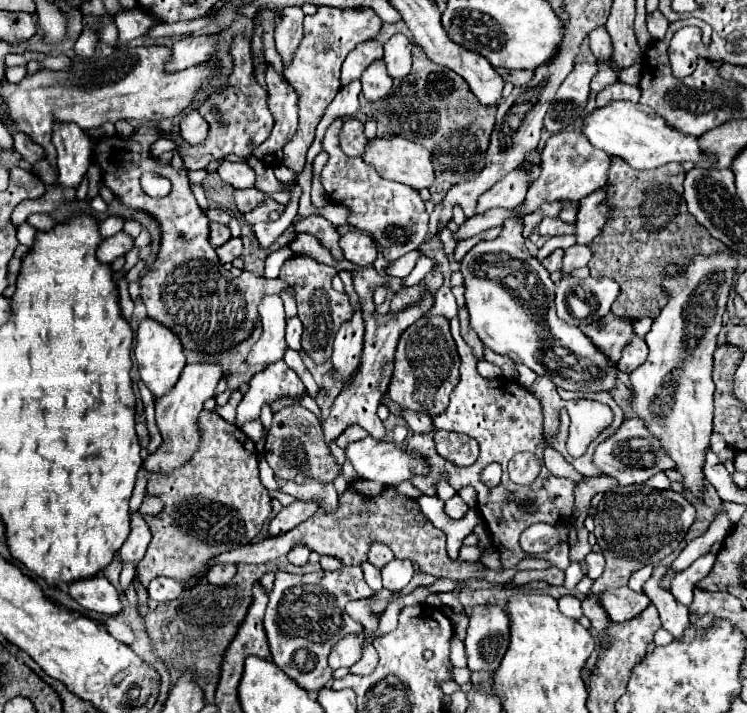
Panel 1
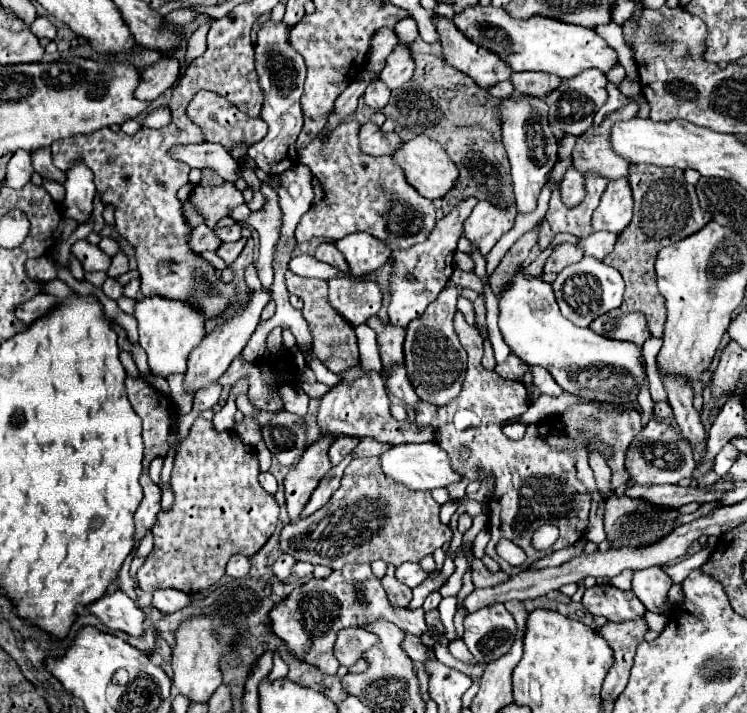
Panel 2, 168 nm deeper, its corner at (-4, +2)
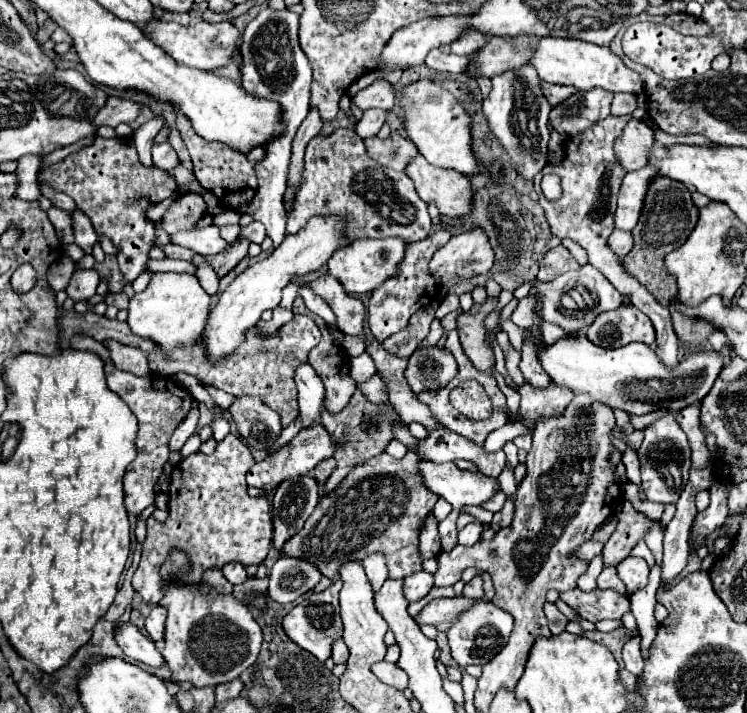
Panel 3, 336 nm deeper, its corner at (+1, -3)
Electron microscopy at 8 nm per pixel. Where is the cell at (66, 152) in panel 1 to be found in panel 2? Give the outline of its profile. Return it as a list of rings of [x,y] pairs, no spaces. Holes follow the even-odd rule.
[[[79,162],[67,172],[65,190],[67,196],[63,202],[63,214],[79,224],[89,222],[97,190],[93,184],[93,174],[89,172],[89,168],[85,168],[85,164]]]

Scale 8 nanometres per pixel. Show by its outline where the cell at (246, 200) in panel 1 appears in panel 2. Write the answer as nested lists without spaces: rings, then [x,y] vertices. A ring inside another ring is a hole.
[[[229,182],[221,186],[201,186],[197,184],[189,196],[195,210],[205,218],[205,224],[215,228],[217,220],[227,216],[229,208],[243,204],[243,194]]]

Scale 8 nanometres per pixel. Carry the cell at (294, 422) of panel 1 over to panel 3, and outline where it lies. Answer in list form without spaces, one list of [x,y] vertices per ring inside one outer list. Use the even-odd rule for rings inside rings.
[[[236,397],[236,401],[230,407],[230,413],[232,413],[234,431],[238,431],[238,435],[244,437],[248,445],[252,445],[254,449],[256,449],[256,443],[274,443],[282,431],[280,415],[268,409],[258,397]]]

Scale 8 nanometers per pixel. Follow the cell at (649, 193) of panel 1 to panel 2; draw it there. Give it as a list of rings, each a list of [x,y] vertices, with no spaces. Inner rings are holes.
[[[633,164],[629,170],[629,184],[633,188],[635,200],[635,216],[631,224],[621,232],[615,250],[603,260],[605,264],[617,268],[625,280],[625,298],[621,310],[625,312],[645,312],[649,320],[651,334],[661,338],[665,326],[665,312],[663,312],[663,296],[657,290],[657,276],[655,276],[655,258],[661,248],[667,244],[679,242],[679,238],[687,238],[701,230],[709,220],[709,212],[701,210],[695,186],[691,186],[683,170],[679,168],[657,168],[649,164]]]

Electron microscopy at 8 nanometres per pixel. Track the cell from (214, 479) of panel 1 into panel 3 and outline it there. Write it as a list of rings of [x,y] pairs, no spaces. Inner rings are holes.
[[[226,435],[216,451],[212,455],[204,455],[202,451],[196,451],[182,459],[172,475],[170,475],[170,503],[168,503],[168,519],[164,523],[156,521],[150,517],[148,523],[148,535],[142,545],[142,561],[132,577],[132,587],[134,591],[146,601],[146,603],[160,603],[164,597],[164,587],[166,583],[162,581],[162,565],[168,561],[170,553],[174,549],[180,549],[186,553],[190,561],[190,569],[182,571],[176,575],[178,585],[198,585],[204,571],[208,569],[222,569],[226,563],[242,563],[242,565],[260,565],[264,557],[268,555],[270,543],[272,543],[272,519],[270,519],[270,505],[266,499],[252,499],[248,495],[248,485],[246,485],[246,471],[254,465],[254,457],[242,437],[236,435]]]

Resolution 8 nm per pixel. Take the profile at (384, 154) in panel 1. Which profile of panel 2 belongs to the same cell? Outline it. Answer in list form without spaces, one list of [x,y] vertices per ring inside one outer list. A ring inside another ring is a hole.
[[[417,136],[409,142],[403,144],[403,148],[399,152],[395,152],[395,162],[405,170],[407,182],[425,198],[435,200],[435,198],[443,198],[457,182],[459,172],[457,166],[453,164],[453,160],[447,156],[445,148],[441,148],[441,144],[437,144],[435,140],[427,138],[427,136]]]

